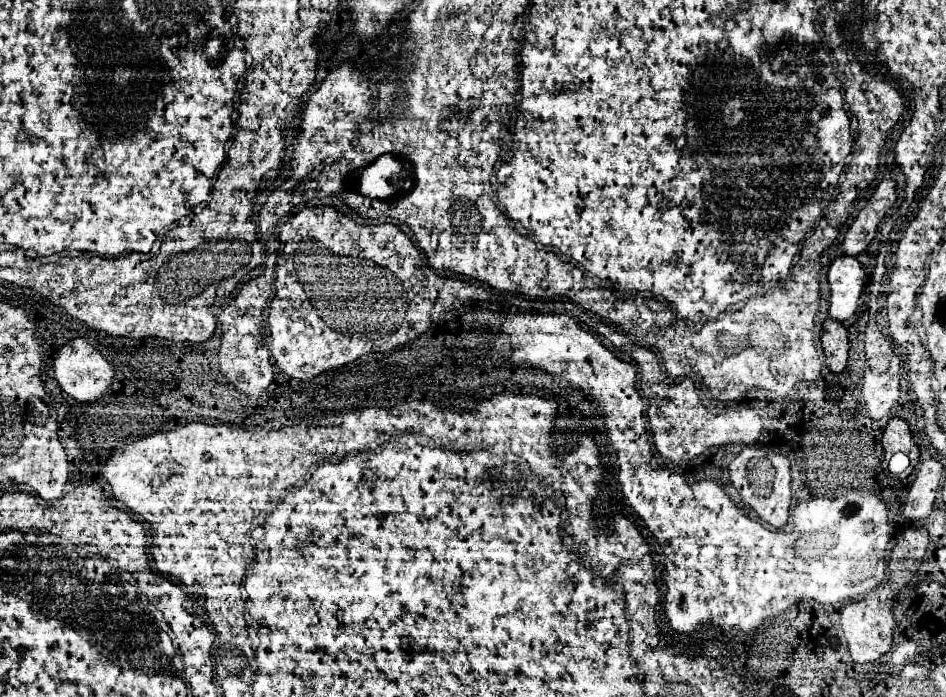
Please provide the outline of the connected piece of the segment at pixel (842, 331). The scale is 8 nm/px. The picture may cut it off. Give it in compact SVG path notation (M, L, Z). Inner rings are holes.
M826 319L820 333L820 343L826 355L826 367L832 373L842 373L848 359L848 331L842 323Z

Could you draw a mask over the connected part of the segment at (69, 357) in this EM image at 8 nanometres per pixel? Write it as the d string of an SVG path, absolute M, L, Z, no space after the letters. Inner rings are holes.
M78 337L68 341L54 357L54 377L60 387L76 401L98 401L106 395L108 387L114 381L114 367L104 359L104 355L94 349L86 339Z

